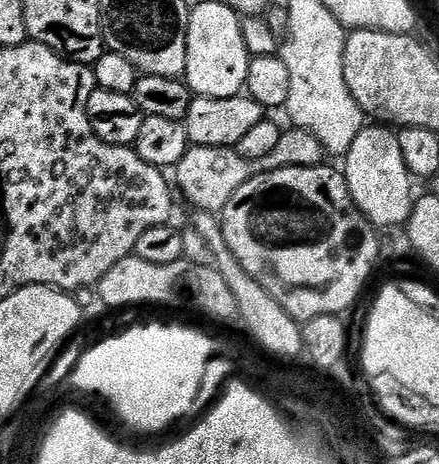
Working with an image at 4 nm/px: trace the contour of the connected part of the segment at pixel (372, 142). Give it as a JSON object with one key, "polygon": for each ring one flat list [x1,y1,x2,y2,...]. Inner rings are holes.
{"polygon":[[371,123,365,125,353,139,343,157,343,172,349,185,350,195,364,216,378,228,404,226,411,215,415,192,411,187,413,177,401,156,398,134,388,126]]}

